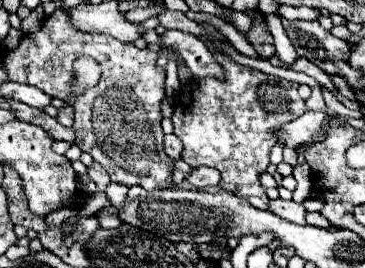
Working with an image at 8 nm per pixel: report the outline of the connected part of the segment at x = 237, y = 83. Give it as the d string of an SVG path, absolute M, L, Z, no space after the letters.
M203 39L207 49L213 51L217 63L225 69L225 79L217 81L213 77L193 79L187 85L181 85L181 99L175 105L175 135L183 141L183 161L195 167L215 167L221 173L221 187L237 193L239 197L247 199L257 209L267 209L267 193L261 185L261 175L267 171L267 153L255 153L257 145L263 147L263 139L267 141L267 117L299 117L307 111L305 101L299 97L297 87L299 83L283 81L273 75L265 75L257 69L245 67L235 63L225 51L217 49L211 39Z

